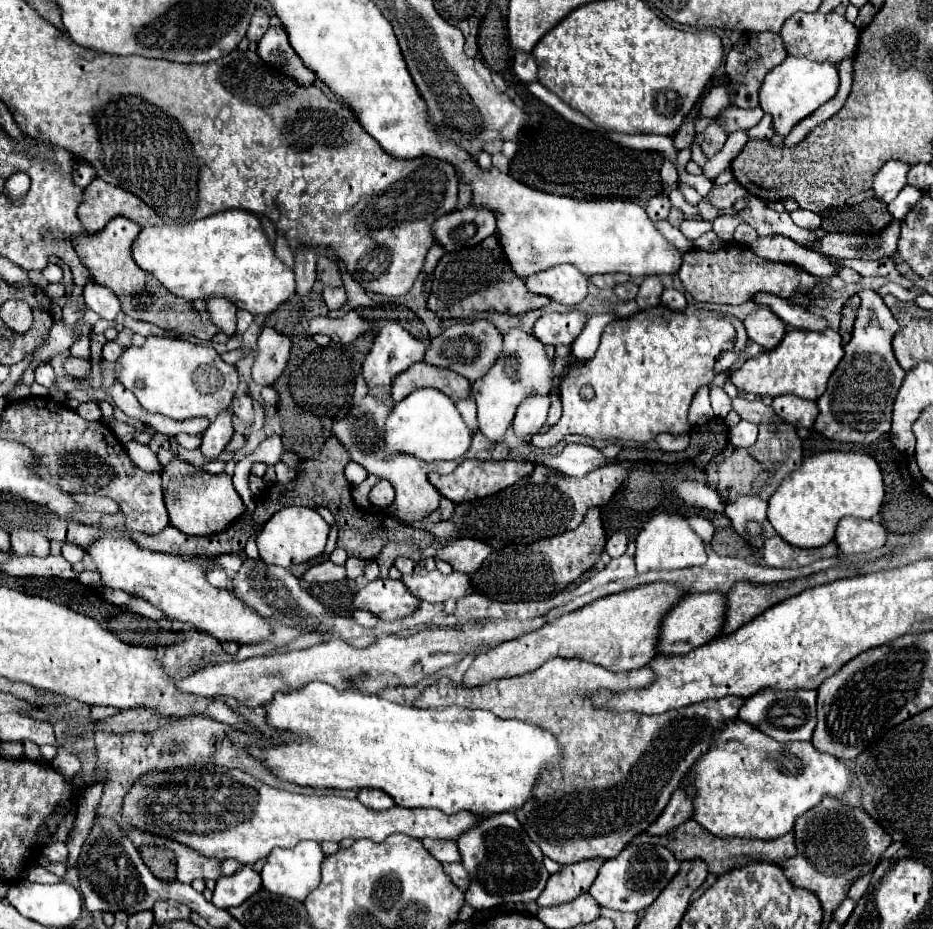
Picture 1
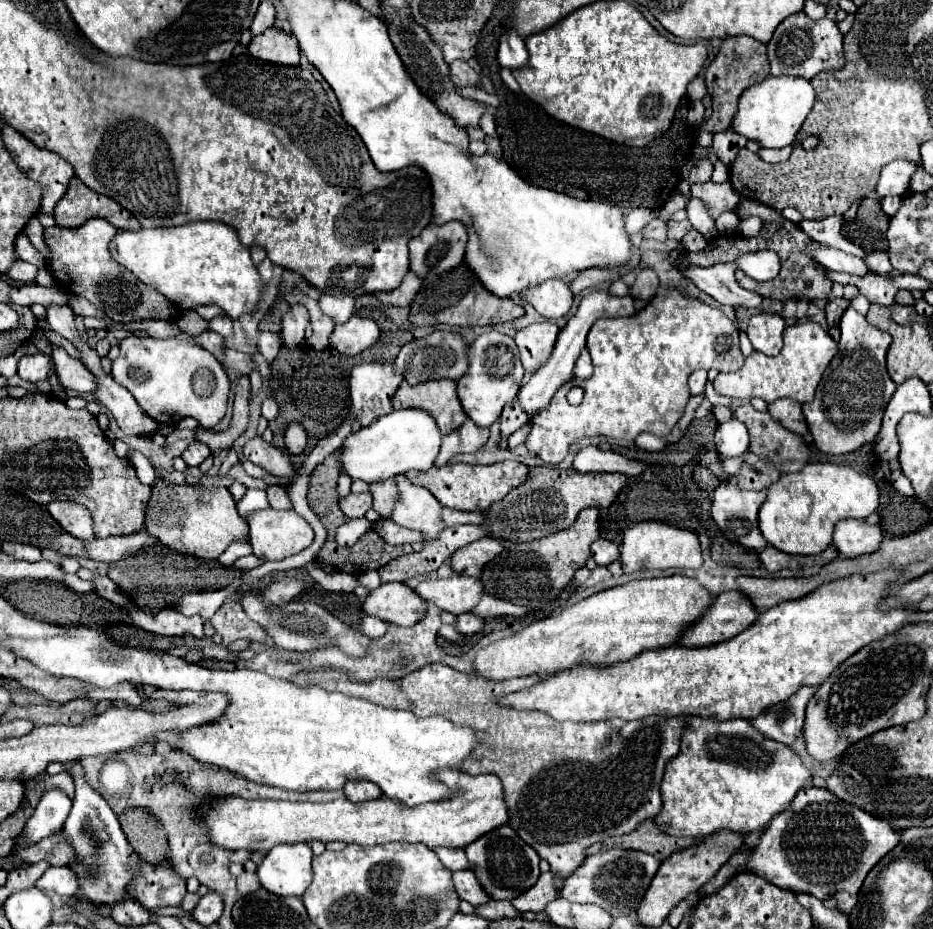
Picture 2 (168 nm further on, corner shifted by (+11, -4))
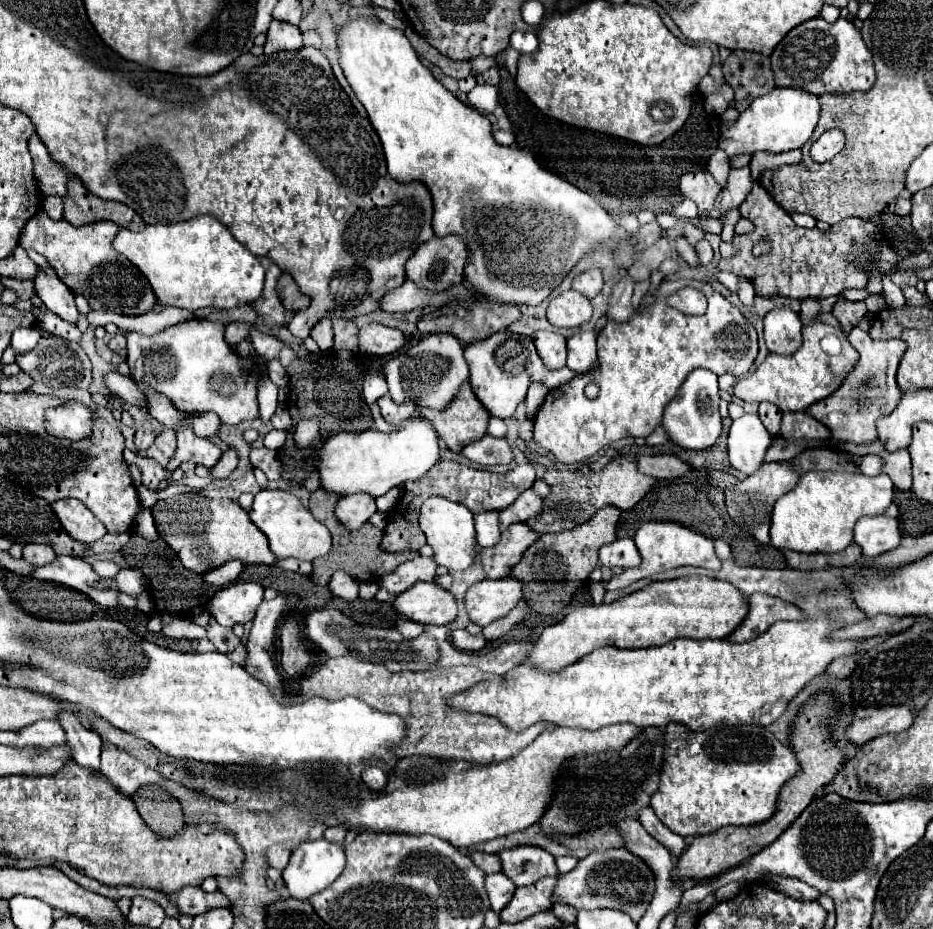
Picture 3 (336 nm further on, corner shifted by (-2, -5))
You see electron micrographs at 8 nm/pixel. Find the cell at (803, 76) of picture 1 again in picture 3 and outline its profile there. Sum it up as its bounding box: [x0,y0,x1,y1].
[720,88,820,156]

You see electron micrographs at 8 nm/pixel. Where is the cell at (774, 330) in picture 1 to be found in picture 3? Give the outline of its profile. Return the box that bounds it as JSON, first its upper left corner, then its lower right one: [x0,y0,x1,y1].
[764,308,802,354]

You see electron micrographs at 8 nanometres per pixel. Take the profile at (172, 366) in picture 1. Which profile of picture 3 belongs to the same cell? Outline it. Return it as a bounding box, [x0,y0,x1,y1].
[128,320,258,426]

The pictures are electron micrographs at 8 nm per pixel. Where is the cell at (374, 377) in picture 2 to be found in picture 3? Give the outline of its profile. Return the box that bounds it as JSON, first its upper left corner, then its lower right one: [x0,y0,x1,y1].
[378,394,416,426]

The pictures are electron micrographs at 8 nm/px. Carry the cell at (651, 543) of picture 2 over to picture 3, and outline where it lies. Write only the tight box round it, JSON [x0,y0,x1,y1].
[608,522,720,590]

